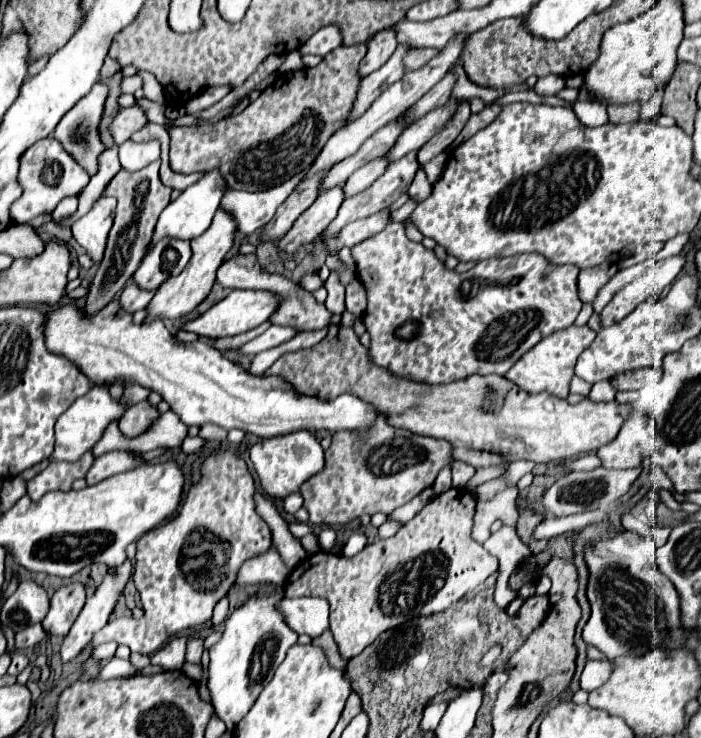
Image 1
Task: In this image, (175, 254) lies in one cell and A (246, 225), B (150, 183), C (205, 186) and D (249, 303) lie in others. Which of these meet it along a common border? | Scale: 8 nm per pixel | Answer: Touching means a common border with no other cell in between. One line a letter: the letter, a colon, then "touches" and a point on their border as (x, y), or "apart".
A: apart
B: touches (140, 261)
C: touches (171, 237)
D: apart

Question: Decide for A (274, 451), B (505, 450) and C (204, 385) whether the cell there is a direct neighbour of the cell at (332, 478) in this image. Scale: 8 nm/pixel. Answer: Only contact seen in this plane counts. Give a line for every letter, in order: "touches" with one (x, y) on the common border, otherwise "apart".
A: touches (315, 473)
B: touches (426, 436)
C: touches (356, 429)

